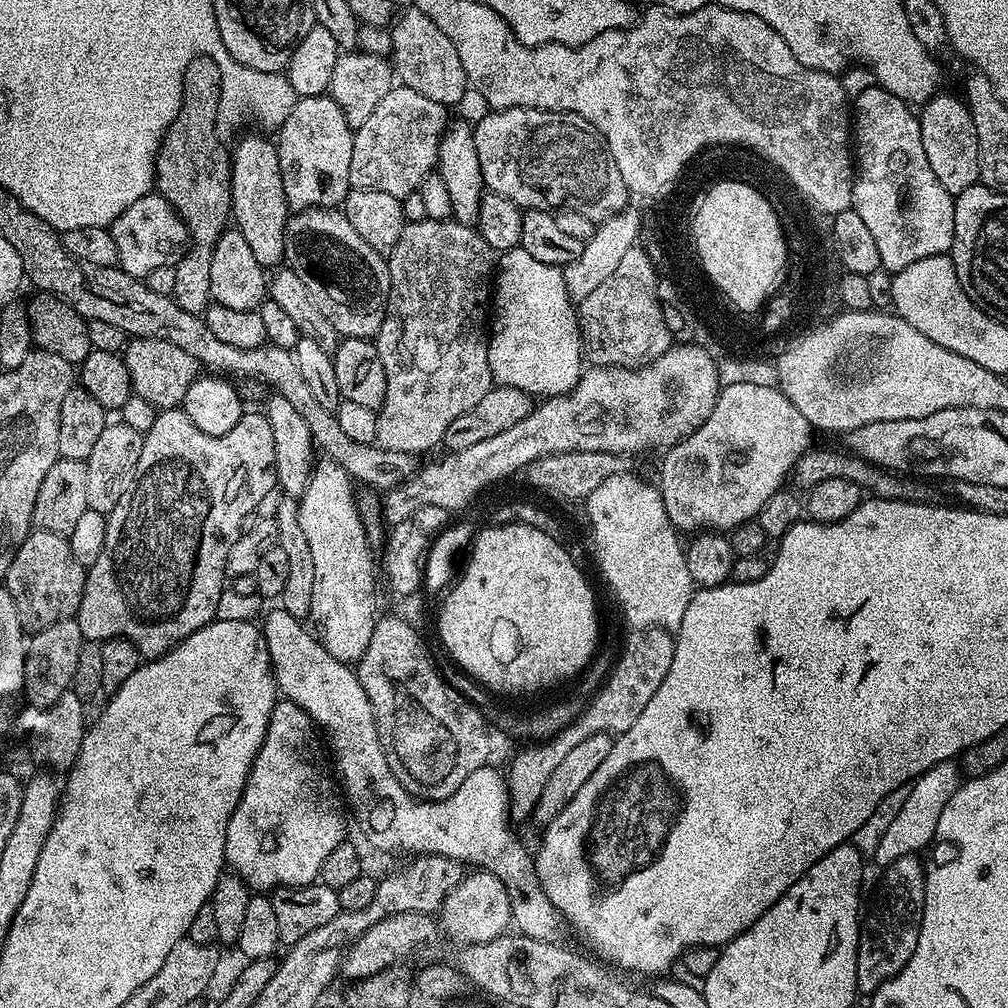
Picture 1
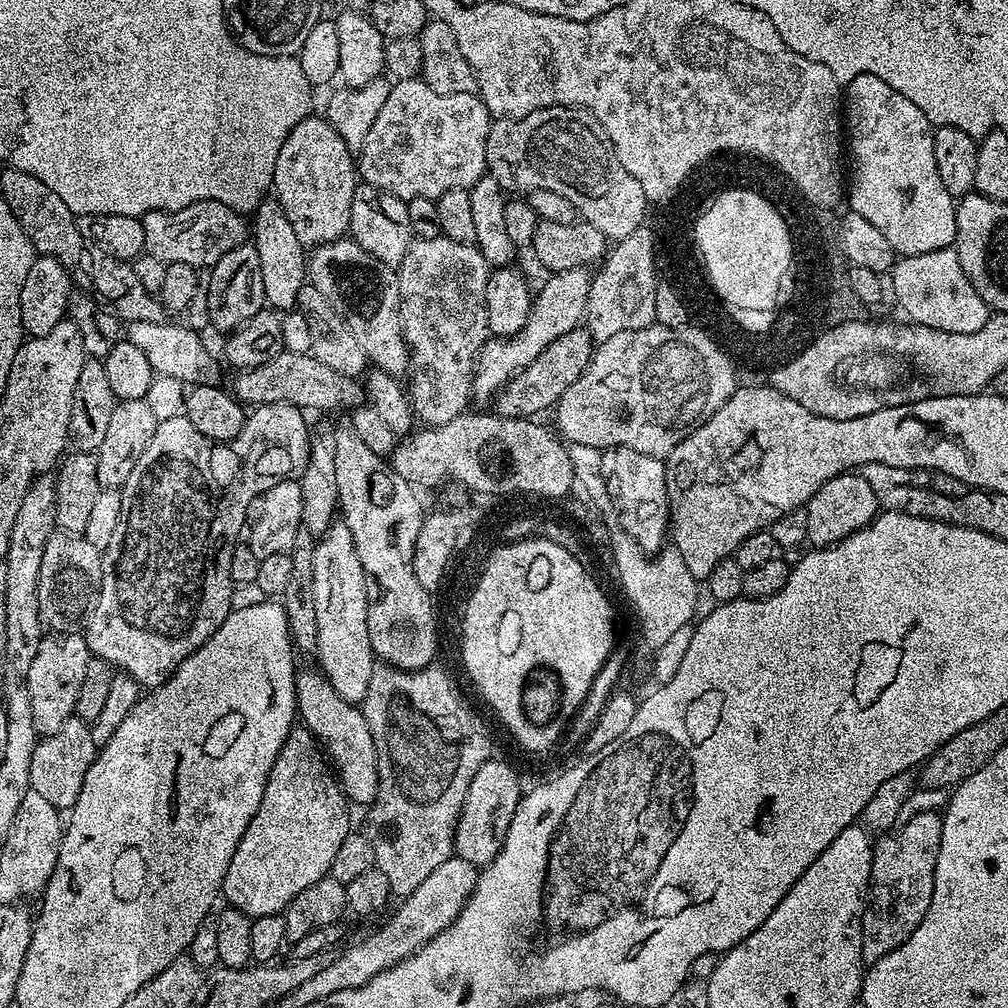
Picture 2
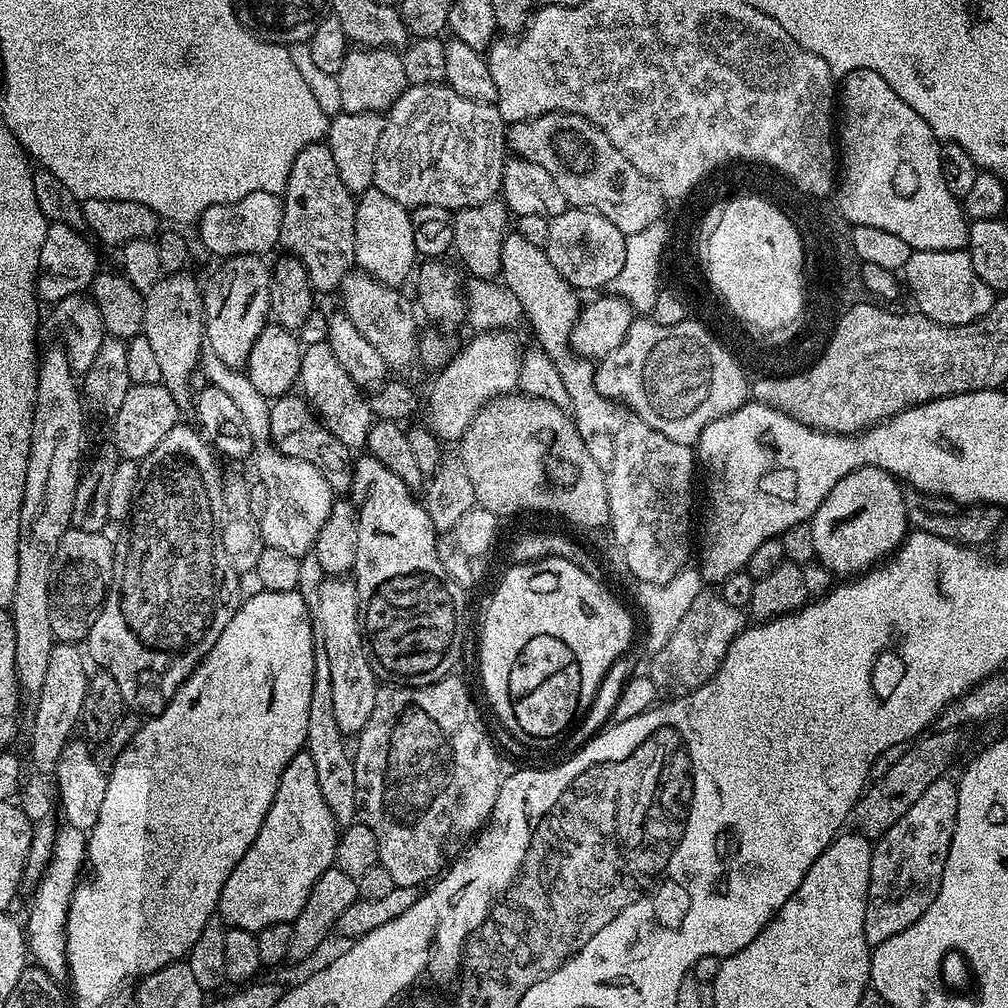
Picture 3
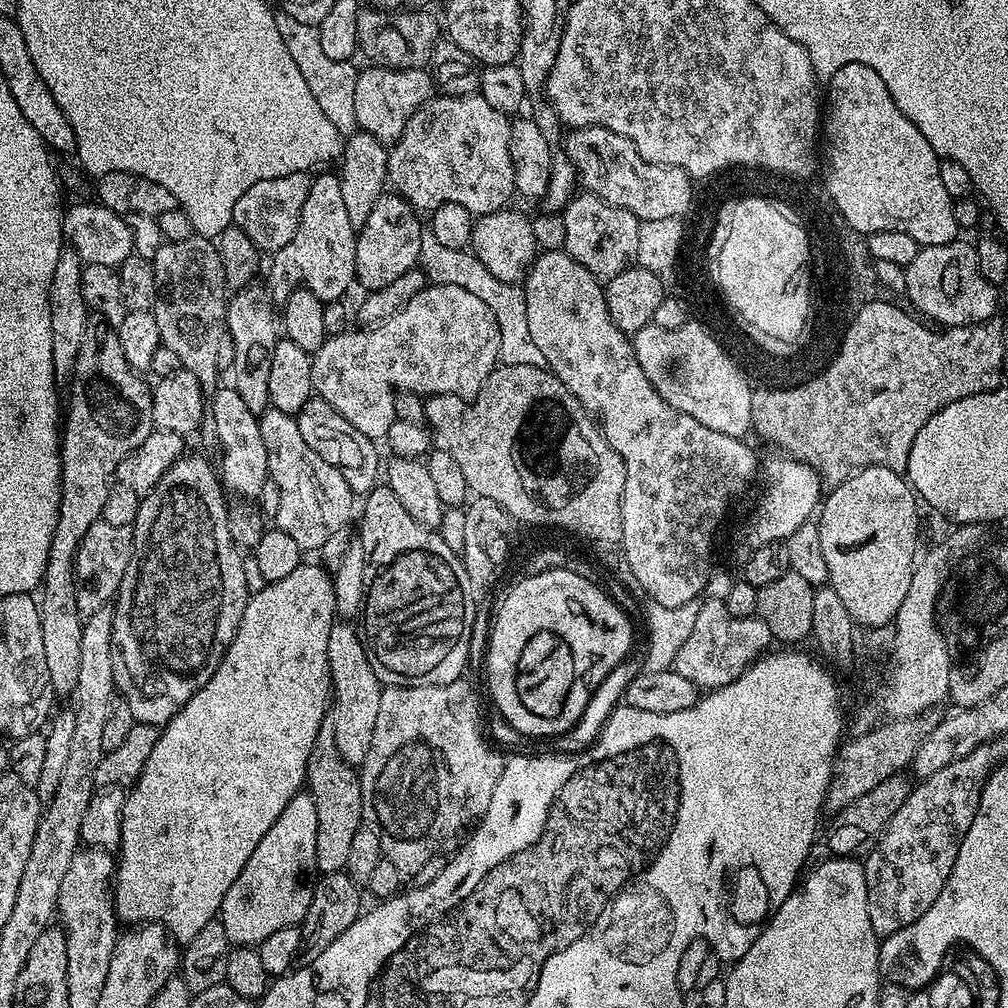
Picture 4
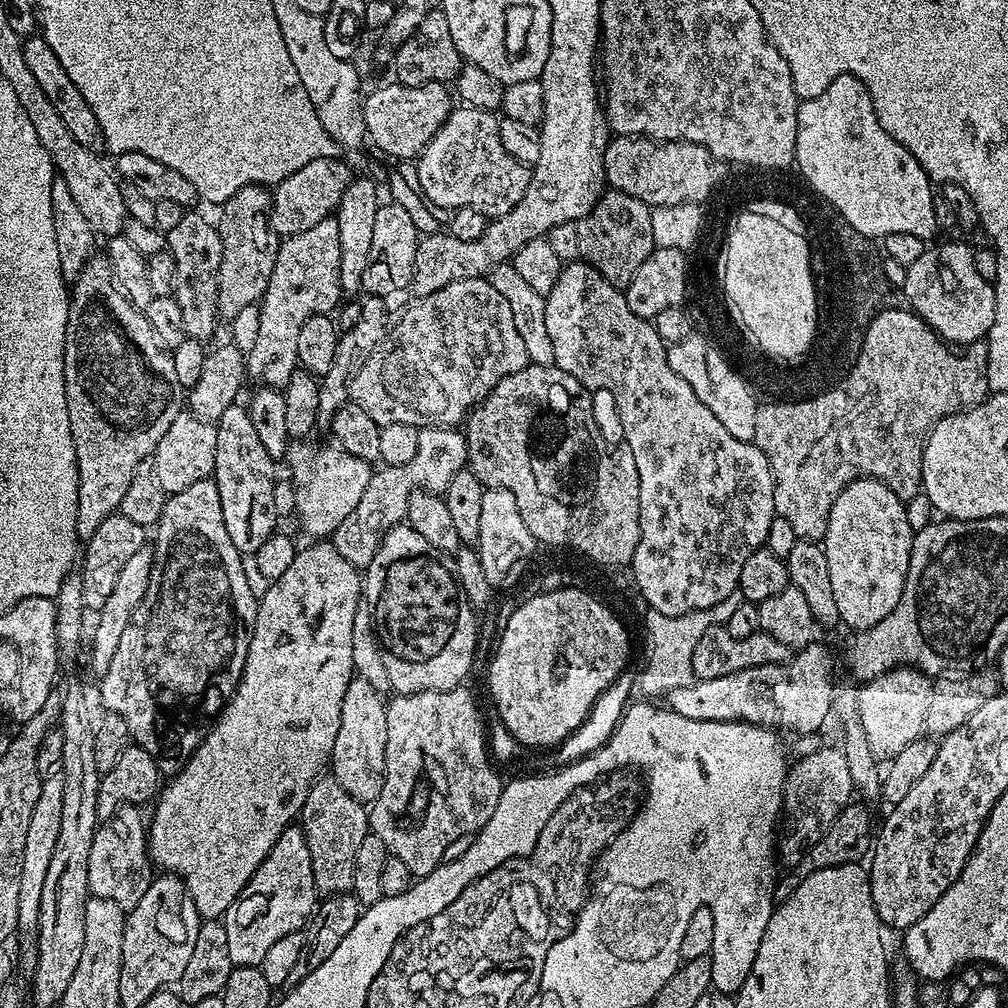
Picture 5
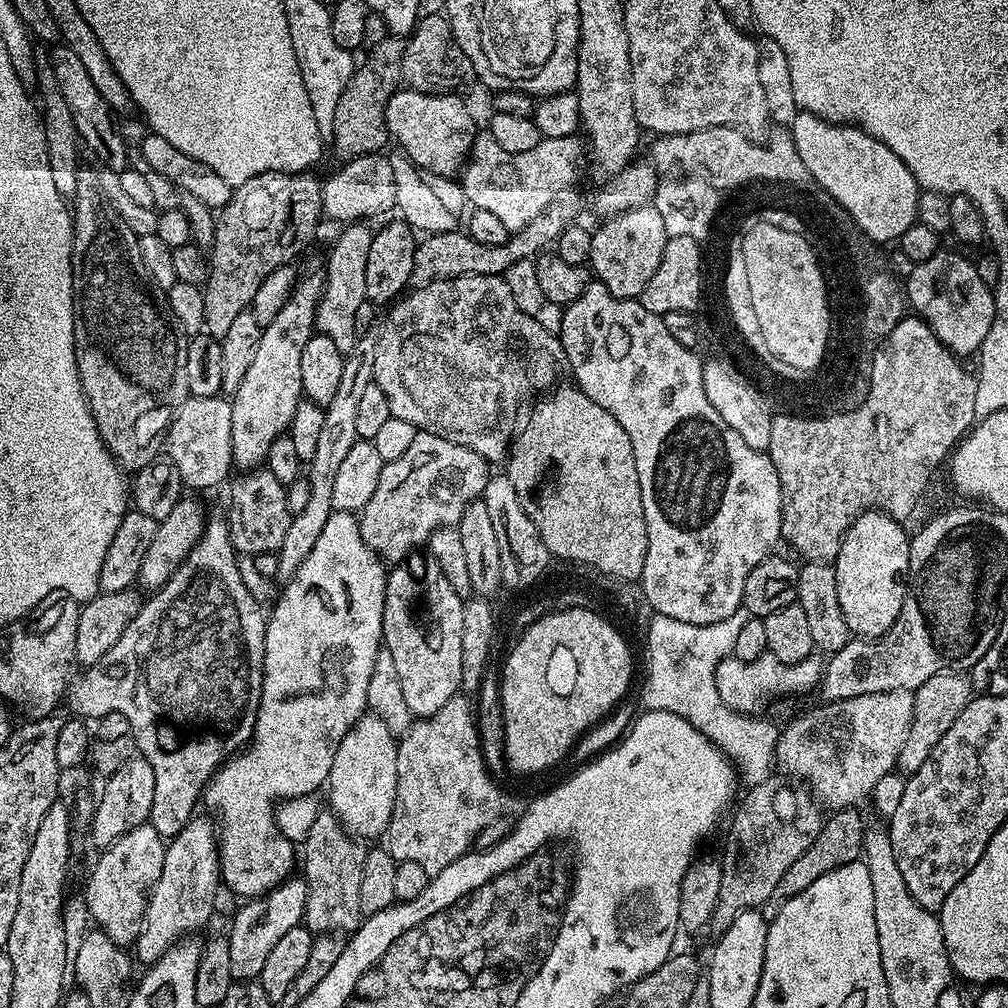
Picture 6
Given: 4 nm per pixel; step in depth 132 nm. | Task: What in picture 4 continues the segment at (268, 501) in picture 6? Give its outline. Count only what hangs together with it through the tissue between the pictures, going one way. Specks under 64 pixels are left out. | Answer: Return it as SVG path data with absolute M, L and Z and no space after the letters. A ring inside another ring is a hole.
M220 386L210 396L210 420L216 427L216 436L220 439L220 468L222 475L222 484L229 493L237 492L236 496L240 498L259 497L263 487L266 486L270 477L268 475L268 455L266 454L266 442L262 442L260 433L260 421L258 417L242 402L242 394L236 392L235 387Z

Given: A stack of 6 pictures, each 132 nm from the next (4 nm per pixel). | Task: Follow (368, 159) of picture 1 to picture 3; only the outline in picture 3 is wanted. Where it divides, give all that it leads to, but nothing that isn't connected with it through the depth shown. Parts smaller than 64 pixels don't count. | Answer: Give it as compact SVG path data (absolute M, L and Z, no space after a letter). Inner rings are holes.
M443 83L413 84L384 116L382 138L374 158L374 186L409 210L442 206L459 210L485 204L500 192L506 163L506 121L495 103L471 100Z

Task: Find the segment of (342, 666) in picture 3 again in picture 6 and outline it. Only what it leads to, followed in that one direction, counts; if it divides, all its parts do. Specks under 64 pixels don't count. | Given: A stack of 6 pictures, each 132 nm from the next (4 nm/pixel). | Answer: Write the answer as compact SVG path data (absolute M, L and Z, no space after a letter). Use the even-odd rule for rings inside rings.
M365 714L336 747L326 781L327 787L332 787L328 800L332 803L329 804L330 810L339 818L345 832L353 838L372 842L368 840L375 836L383 837L387 833L398 790L397 743L397 737L386 730L382 718Z

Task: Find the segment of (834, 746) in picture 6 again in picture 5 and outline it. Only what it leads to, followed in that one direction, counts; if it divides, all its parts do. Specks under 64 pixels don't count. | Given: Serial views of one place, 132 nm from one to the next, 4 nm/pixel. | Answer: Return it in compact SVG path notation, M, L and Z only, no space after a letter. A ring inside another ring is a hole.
M915 666L892 668L886 674L867 681L860 692L858 707L866 739L873 756L891 758L910 742L921 739L926 714L930 710L933 681Z

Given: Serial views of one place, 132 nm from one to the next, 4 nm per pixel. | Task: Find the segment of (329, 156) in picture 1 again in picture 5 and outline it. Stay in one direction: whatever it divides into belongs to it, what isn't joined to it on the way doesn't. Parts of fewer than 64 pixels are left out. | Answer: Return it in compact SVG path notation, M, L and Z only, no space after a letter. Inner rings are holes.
M329 214L322 222L318 222L318 226L302 230L302 234L281 239L274 274L270 274L270 282L266 286L263 298L258 302L258 338L255 339L254 348L246 354L246 372L251 379L253 376L254 379L260 380L256 382L269 388L283 389L287 384L298 368L298 330L302 330L302 322L306 322L306 318L311 316L331 313L341 303L341 266L342 250L338 246L338 222L335 215Z

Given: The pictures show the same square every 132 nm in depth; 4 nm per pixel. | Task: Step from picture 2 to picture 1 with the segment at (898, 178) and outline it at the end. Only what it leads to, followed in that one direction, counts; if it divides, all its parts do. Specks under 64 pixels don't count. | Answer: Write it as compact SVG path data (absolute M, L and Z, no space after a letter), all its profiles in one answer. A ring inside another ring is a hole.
M873 86L862 90L854 98L854 160L858 167L854 172L854 183L852 186L852 208L866 222L871 236L874 238L874 246L878 246L878 258L880 268L888 271L888 274L895 274L906 270L906 266L920 264L922 258L931 256L942 256L951 253L952 239L954 238L954 206L956 201L953 193L946 191L934 178L934 170L930 170L930 162L926 162L926 150L922 150L922 138L920 137L920 117L909 105L899 100L894 94L890 94L885 88Z

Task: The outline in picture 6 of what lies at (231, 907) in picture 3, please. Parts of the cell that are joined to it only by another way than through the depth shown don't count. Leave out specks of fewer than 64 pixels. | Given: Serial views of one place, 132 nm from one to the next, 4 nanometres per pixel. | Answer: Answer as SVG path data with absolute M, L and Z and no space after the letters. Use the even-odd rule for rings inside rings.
M302 878L293 879L264 896L241 904L244 905L237 910L236 917L232 920L232 929L227 929L226 932L230 946L230 970L232 979L236 982L260 977L262 966L266 966L266 957L270 950L274 950L274 942L280 941L286 930L301 927L306 906L306 882Z

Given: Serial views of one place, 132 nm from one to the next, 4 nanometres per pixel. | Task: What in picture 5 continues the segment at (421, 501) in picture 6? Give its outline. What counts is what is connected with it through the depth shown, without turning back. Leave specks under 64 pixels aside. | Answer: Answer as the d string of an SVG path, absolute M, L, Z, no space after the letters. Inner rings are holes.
M422 428L418 434L418 451L406 466L384 466L373 471L370 486L366 486L358 506L342 526L338 526L330 537L330 543L357 570L367 569L369 562L380 549L380 539L395 524L401 523L408 515L408 499L412 492L425 491L442 494L450 486L454 474L465 471L468 463L468 443L464 441L463 431L450 428Z

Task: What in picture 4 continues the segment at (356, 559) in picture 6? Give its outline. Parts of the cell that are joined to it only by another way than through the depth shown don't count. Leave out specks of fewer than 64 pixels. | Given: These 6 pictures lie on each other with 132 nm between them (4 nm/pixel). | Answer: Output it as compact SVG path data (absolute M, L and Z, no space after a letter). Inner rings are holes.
M302 562L294 574L286 574L286 578L268 582L264 589L249 599L242 622L238 626L238 634L230 642L218 670L184 703L173 720L163 725L154 750L150 750L150 758L139 780L131 785L124 798L124 814L120 818L120 846L118 863L114 868L114 903L116 915L128 926L139 926L145 922L163 924L168 935L177 942L187 942L206 926L206 922L217 919L224 890L234 886L234 878L238 878L240 867L250 862L250 854L254 854L254 846L262 842L262 834L278 822L278 814L286 810L286 804L305 787L308 774L310 750L314 750L314 740L318 738L318 730L329 715L332 702L332 670L328 661L328 643L330 630L337 623L336 585L327 567L319 563Z

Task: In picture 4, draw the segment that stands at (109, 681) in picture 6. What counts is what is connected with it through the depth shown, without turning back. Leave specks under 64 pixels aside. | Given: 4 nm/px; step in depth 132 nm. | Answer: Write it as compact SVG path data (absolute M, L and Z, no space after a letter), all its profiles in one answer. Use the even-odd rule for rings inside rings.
M185 455L183 458L176 461L175 464L172 465L171 468L168 469L166 473L166 480L169 480L170 483L176 484L172 489L169 490L168 493L164 496L164 501L160 504L160 509L156 512L156 521L152 524L152 545L148 548L148 557L144 560L144 565L140 568L140 581L136 584L136 613L132 616L132 621L129 622L125 628L117 627L114 632L114 644L118 649L118 692L123 699L128 701L128 705L130 706L130 710L132 711L133 721L142 723L142 724L154 724L157 726L163 726L168 723L168 721L173 720L173 718L180 713L180 709L184 707L184 703L189 700L190 697L202 686L206 686L206 682L210 682L210 678L213 674L218 670L218 666L222 662L222 658L226 654L226 650L230 646L230 642L234 637L238 634L238 626L242 622L242 618L244 617L244 611L246 610L246 606L248 605L250 599L250 591L248 588L247 580L246 580L246 564L240 561L241 553L238 551L238 545L235 541L232 540L231 532L228 529L228 507L229 505L224 502L224 496L226 497L226 492L223 487L218 483L217 473L214 471L212 473L212 468L207 464L206 461L203 460L200 456L188 456Z

